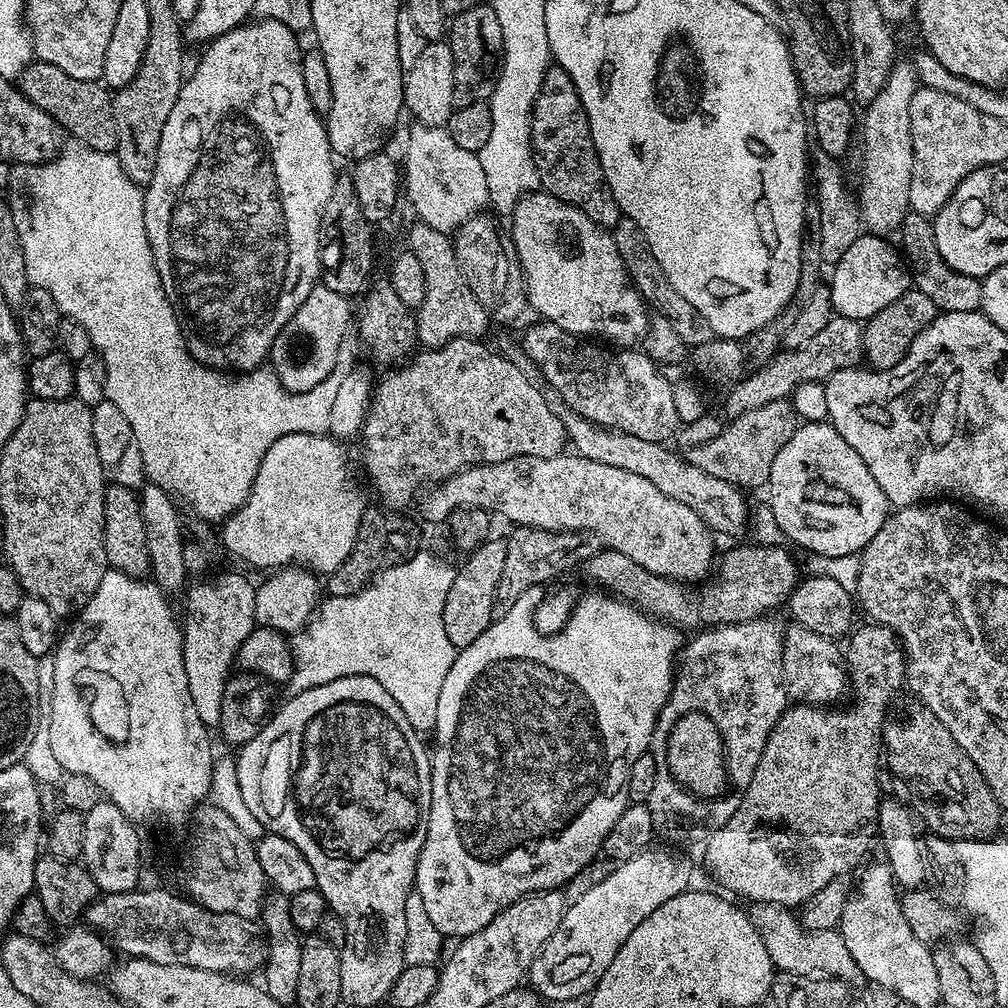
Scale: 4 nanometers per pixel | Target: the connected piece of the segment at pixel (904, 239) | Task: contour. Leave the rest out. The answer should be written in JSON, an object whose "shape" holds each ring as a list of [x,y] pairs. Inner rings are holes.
{"shape":[[[911,210],[904,215],[898,229],[898,248],[906,261],[915,291],[926,294],[940,312],[975,312],[982,298],[982,283],[975,276],[958,274],[938,254],[938,242],[934,242],[932,220]]]}

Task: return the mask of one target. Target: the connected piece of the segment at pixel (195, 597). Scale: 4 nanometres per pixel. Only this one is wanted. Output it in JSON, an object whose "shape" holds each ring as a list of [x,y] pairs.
{"shape":[[[220,572],[211,576],[197,579],[197,584],[187,585],[188,605],[184,608],[184,616],[182,612],[182,631],[184,669],[186,682],[190,682],[194,710],[198,710],[198,718],[202,718],[204,724],[216,726],[220,722],[224,682],[229,675],[228,663],[231,665],[235,661],[238,642],[254,627],[257,585],[251,584],[240,572]]]}

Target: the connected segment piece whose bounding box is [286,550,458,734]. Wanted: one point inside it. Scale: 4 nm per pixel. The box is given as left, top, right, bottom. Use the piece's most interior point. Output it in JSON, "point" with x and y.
{"point":[392,631]}

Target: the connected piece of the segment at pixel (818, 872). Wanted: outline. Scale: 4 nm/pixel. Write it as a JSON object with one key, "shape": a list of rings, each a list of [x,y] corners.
{"shape":[[[864,622],[864,625],[857,627],[855,631],[847,637],[846,643],[846,667],[851,691],[856,691],[856,704],[849,708],[844,706],[817,706],[815,704],[793,703],[788,707],[780,720],[774,726],[774,730],[768,735],[768,741],[764,747],[762,758],[754,770],[754,778],[750,778],[750,786],[746,786],[742,802],[732,808],[732,813],[721,828],[714,830],[708,837],[704,848],[704,864],[708,867],[708,872],[725,888],[725,893],[736,896],[749,896],[749,901],[758,904],[778,904],[781,908],[789,910],[797,906],[803,906],[822,886],[827,886],[831,880],[847,877],[847,872],[855,873],[861,867],[860,859],[868,852],[868,847],[872,844],[872,836],[877,835],[876,818],[880,809],[882,793],[880,793],[880,776],[876,773],[876,767],[882,764],[882,727],[880,723],[884,720],[884,711],[888,708],[888,703],[892,700],[892,695],[896,692],[899,684],[903,685],[906,680],[906,657],[904,649],[900,647],[900,637],[895,636],[886,626],[875,622]]]}

